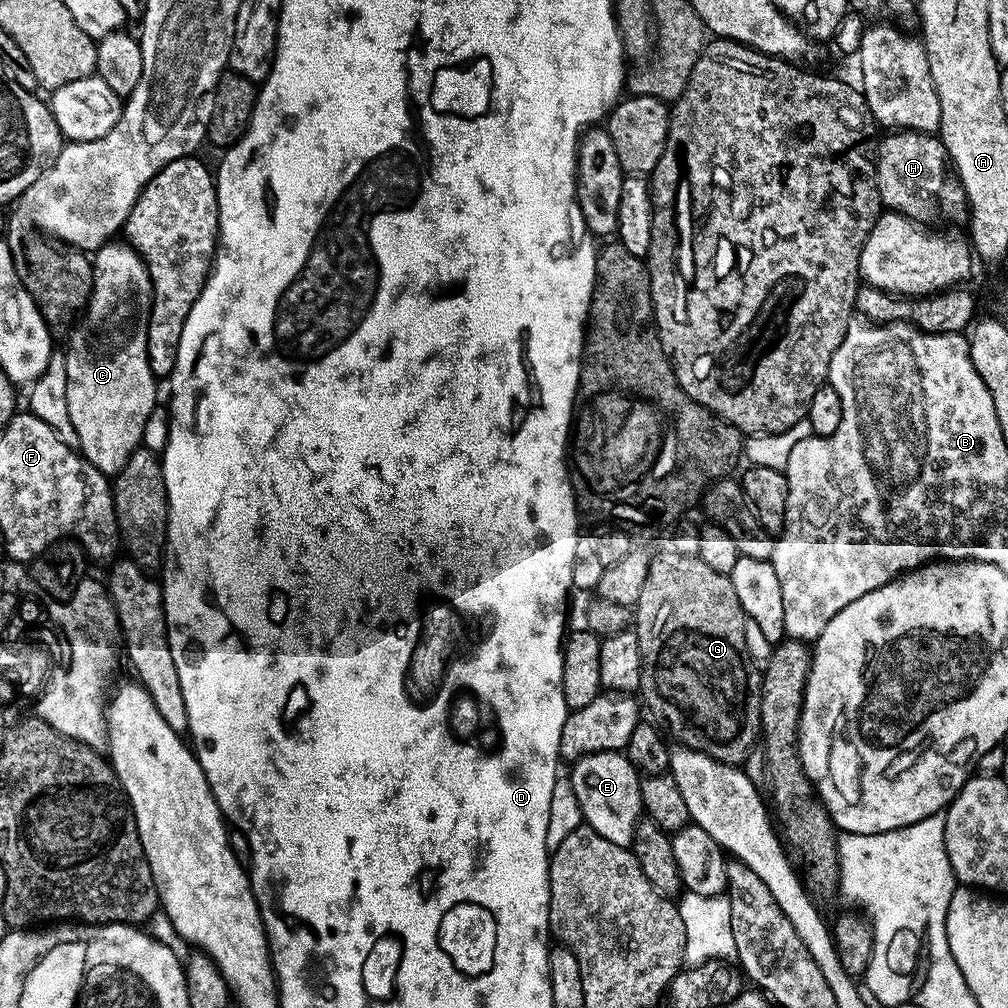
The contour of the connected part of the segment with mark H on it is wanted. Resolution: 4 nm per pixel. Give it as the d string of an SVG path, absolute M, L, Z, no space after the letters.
M896 130L888 135L879 141L874 156L881 205L921 222L936 222L932 220L939 216L965 219L968 199L960 179L950 167L948 151L939 135L907 130Z

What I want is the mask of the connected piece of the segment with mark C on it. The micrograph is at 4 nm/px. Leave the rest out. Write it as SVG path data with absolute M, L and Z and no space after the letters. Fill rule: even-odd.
M109 242L101 248L95 249L92 261L92 289L88 295L88 302L79 313L78 319L71 325L72 333L68 336L68 348L63 349L66 358L66 410L70 410L70 422L74 426L74 434L78 434L78 451L84 459L92 463L97 470L105 474L120 472L126 464L126 458L142 444L142 430L146 428L146 418L150 418L150 410L158 407L156 400L157 377L153 376L148 361L148 319L152 313L152 279L144 259L134 251L127 242Z

